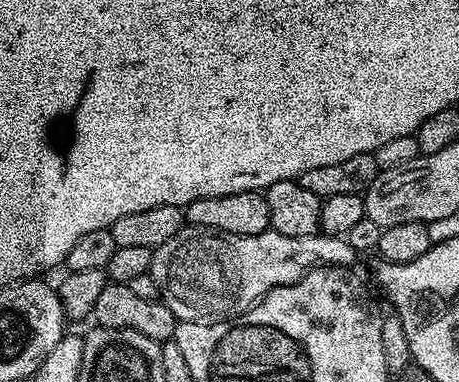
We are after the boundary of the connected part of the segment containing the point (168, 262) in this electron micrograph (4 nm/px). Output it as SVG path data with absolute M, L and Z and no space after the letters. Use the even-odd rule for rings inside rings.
M272 228L261 234L219 234L208 230L176 234L167 244L153 251L149 275L155 280L160 297L168 306L174 319L183 322L212 322L232 320L246 314L266 294L277 286L295 284L310 270L318 266L352 267L359 258L358 251L351 248L348 238L332 238L320 232L311 236L283 236Z

